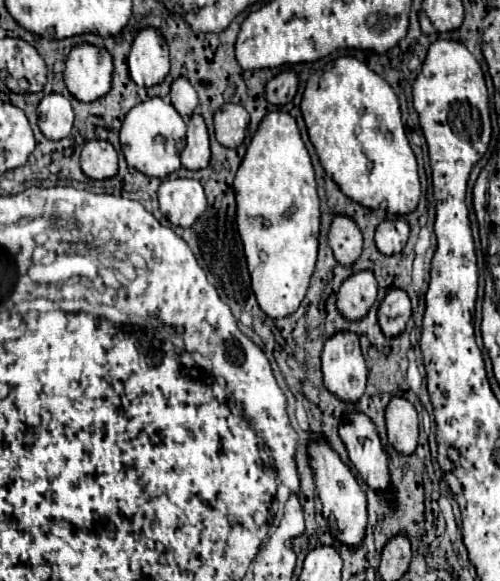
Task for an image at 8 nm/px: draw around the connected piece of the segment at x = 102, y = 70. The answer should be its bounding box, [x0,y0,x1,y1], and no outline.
[63,43,113,103]

